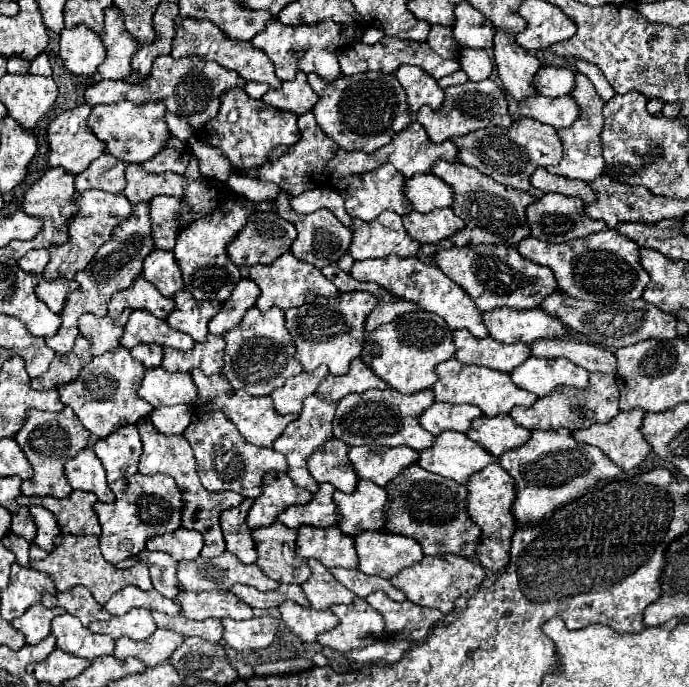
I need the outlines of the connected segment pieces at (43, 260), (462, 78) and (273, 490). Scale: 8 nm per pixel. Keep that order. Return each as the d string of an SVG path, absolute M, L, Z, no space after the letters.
M31 250L27 252L21 260L19 260L19 266L27 272L27 274L43 274L45 266L49 262L49 252L47 250Z
M459 70L459 72L453 72L453 74L445 76L445 78L441 78L441 80L439 80L439 86L441 86L441 88L449 88L449 86L463 84L463 82L467 82L467 74L465 74L463 70Z
M271 472L265 476L263 492L255 500L247 524L251 528L271 526L277 522L277 516L287 510L289 506L303 506L309 504L313 492L297 486L285 472Z

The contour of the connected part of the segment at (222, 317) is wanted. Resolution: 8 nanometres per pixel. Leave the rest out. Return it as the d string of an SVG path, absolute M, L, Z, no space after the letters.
M243 278L235 286L235 292L231 294L231 298L223 304L221 312L209 322L209 332L215 336L221 336L223 332L239 326L239 322L243 320L247 310L255 306L259 294L261 294L259 286L253 280Z

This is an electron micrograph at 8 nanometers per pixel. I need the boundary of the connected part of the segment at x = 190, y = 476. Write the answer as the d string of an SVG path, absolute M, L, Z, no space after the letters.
M139 420L137 424L139 432L141 432L141 440L143 440L143 456L139 462L139 472L141 474L169 474L181 488L187 504L183 510L183 526L185 528L193 528L199 530L205 538L205 546L201 556L203 558L213 558L213 556L221 556L227 546L225 546L225 538L221 532L221 524L219 524L219 516L223 510L229 510L233 506L237 506L239 502L243 502L243 496L237 492L209 492L203 488L199 476L197 476L197 468L195 468L195 456L191 450L191 444L185 440L185 436L177 434L177 436L167 436L157 432L157 428L151 424L151 420Z

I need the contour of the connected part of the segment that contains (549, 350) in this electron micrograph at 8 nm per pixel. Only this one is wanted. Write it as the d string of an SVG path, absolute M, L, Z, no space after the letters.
M539 340L539 344L531 344L533 356L543 358L567 358L573 364L589 370L589 372L603 372L615 374L617 372L617 358L613 352L597 348L593 344L577 342L577 340Z

